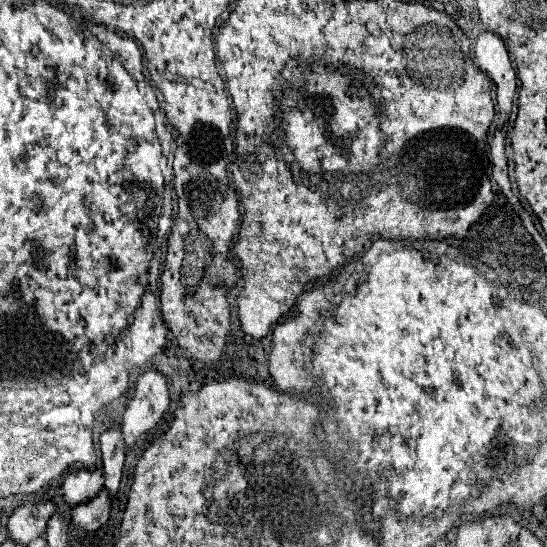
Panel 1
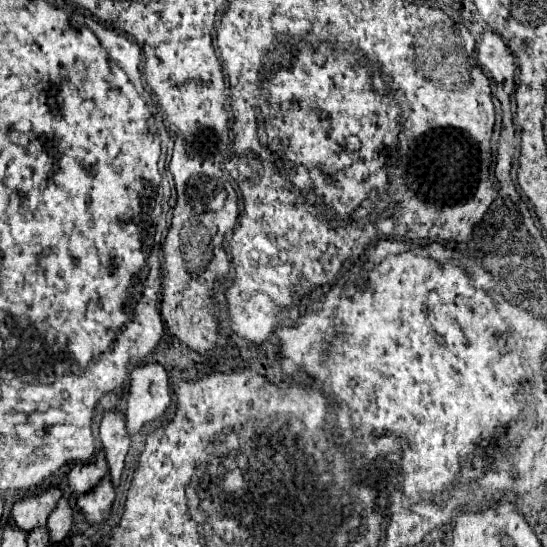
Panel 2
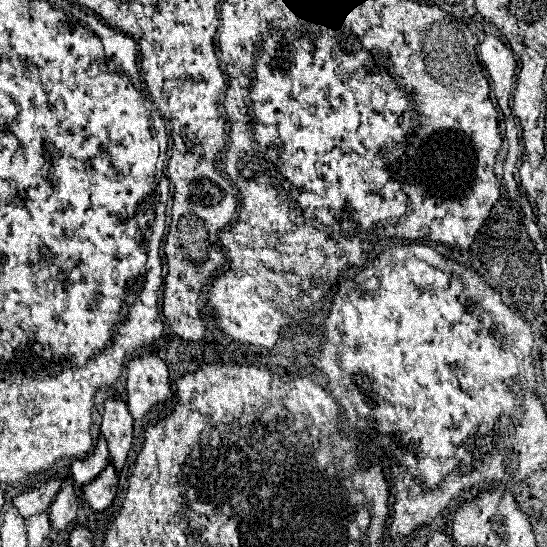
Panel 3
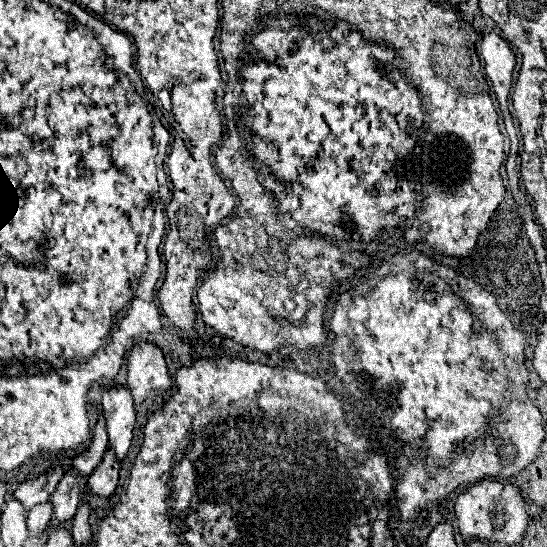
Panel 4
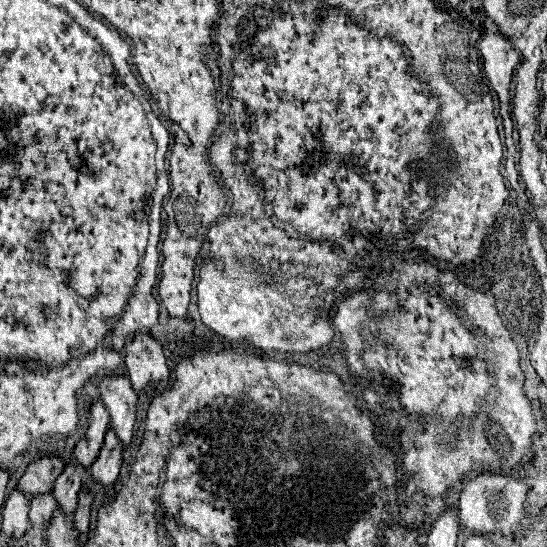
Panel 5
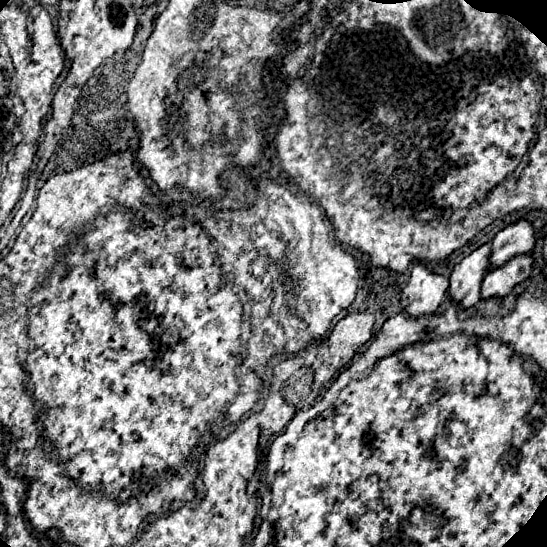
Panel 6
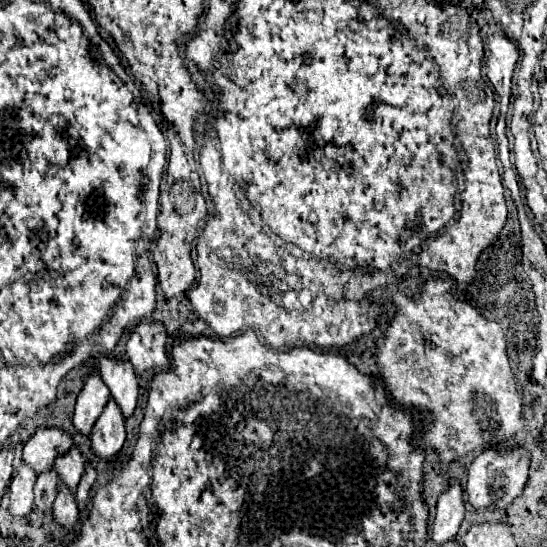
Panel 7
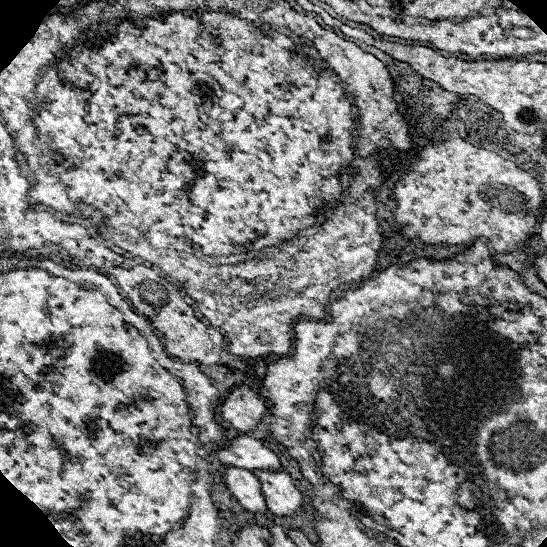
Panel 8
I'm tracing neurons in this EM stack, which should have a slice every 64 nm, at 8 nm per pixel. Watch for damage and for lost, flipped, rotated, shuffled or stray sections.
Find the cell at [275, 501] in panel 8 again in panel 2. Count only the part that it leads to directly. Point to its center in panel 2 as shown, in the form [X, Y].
[96, 505]

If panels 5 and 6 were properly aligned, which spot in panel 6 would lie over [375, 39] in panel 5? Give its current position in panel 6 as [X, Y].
[47, 391]

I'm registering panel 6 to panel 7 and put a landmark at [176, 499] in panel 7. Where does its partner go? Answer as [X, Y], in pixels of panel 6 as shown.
[491, 160]

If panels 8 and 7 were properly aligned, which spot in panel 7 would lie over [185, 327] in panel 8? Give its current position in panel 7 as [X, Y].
[176, 240]

